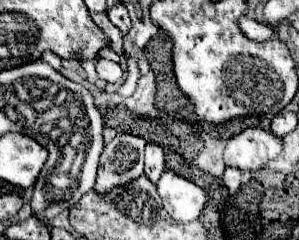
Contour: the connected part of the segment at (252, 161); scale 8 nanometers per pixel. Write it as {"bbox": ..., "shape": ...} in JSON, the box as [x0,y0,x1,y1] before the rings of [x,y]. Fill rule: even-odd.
{"bbox":[223,128,283,170],"shape":[[[247,128],[227,142],[223,158],[227,166],[237,166],[239,170],[261,170],[281,150],[283,138],[275,138],[263,128]]]}

